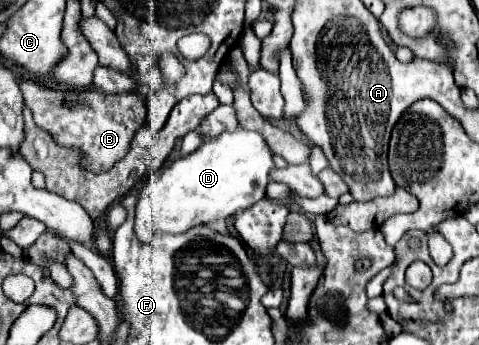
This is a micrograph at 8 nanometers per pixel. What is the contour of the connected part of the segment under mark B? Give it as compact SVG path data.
M26 78L20 80L20 90L24 94L24 104L34 114L36 126L54 136L56 144L76 148L80 152L82 168L96 174L108 172L130 152L132 138L148 114L146 96L140 96L138 92L124 92L116 96L104 96L104 92L96 92L96 88L94 92L68 92L46 88L44 84Z

